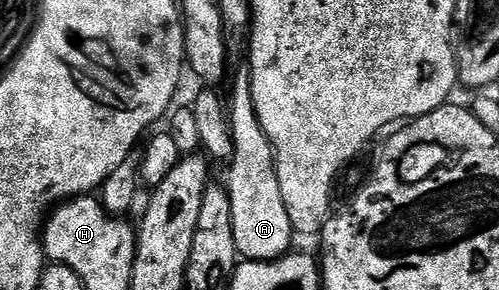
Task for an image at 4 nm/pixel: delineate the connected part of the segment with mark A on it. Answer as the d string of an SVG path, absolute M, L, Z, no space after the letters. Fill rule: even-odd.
M249 68L237 70L234 90L228 93L228 116L234 140L234 156L229 162L228 192L232 203L232 231L236 235L239 254L248 261L275 261L291 252L296 234L288 217L284 195L280 195L278 166L274 164L274 148L260 127L253 102Z

